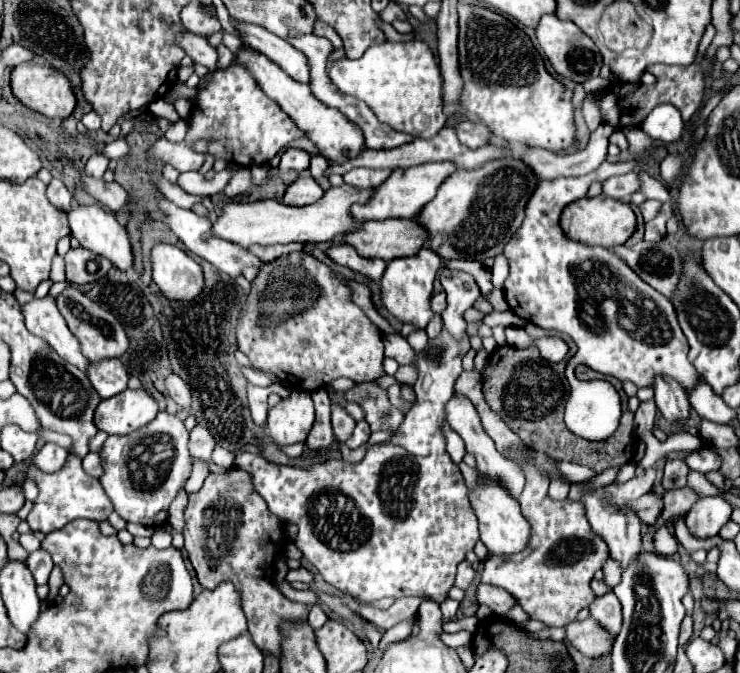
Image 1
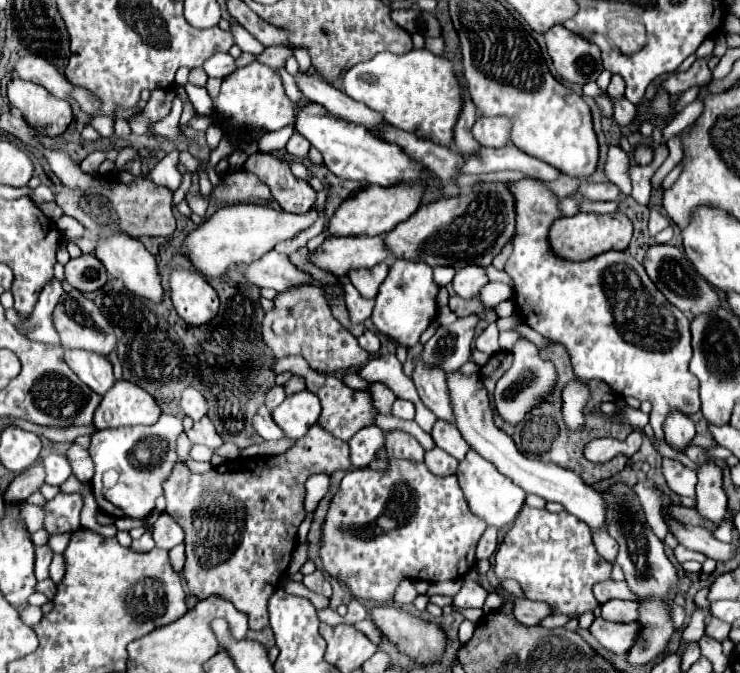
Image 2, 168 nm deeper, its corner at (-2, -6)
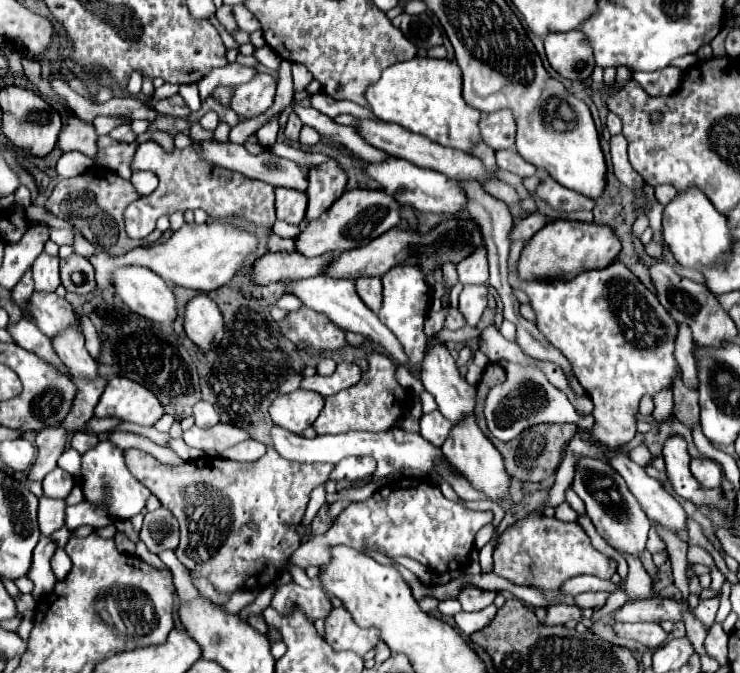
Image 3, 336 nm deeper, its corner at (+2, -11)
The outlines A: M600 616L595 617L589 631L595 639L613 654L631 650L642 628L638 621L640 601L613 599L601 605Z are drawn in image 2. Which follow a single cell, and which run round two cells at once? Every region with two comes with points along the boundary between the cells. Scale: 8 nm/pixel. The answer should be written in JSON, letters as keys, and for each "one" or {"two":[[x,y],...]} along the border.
{"A":{"two":[[600,616],[617,622],[637,620]]}}

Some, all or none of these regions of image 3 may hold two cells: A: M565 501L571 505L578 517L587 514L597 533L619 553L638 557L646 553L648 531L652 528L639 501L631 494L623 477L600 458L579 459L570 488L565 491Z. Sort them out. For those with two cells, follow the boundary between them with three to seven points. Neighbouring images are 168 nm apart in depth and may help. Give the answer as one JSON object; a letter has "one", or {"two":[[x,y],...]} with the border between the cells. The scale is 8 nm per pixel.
{"A":{"two":[[571,487],[582,501],[586,513]]}}

